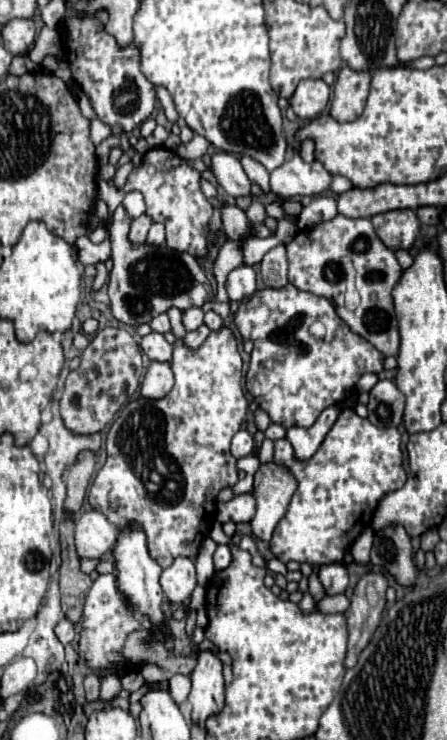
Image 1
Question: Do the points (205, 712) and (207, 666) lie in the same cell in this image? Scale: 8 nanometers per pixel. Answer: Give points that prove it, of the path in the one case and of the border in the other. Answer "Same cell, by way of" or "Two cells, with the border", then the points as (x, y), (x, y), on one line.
Same cell, by way of (209, 689)

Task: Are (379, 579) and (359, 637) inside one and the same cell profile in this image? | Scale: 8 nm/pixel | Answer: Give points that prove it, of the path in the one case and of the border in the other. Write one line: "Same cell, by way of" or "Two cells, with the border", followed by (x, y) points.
Same cell, by way of (376, 610), (361, 639)

